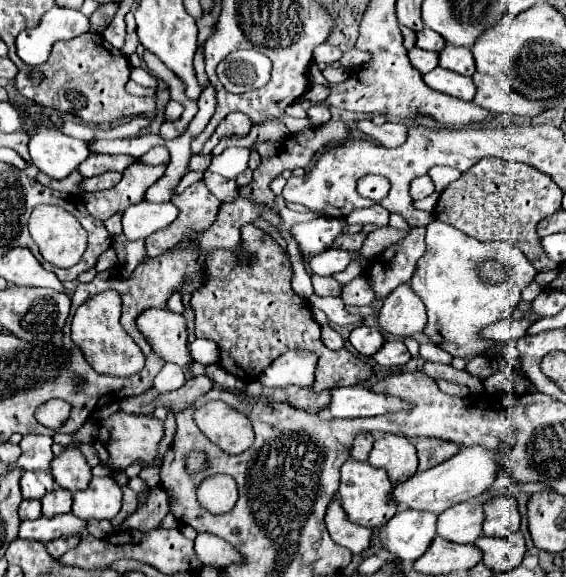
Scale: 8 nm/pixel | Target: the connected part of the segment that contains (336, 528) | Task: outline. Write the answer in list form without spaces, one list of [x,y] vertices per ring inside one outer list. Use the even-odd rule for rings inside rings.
[[[337,498],[329,504],[325,524],[327,524],[329,536],[333,538],[333,542],[349,548],[353,554],[361,554],[363,550],[369,548],[369,540],[371,540],[373,532],[369,528],[351,524],[347,520],[347,514],[343,512],[341,504],[337,502]]]

